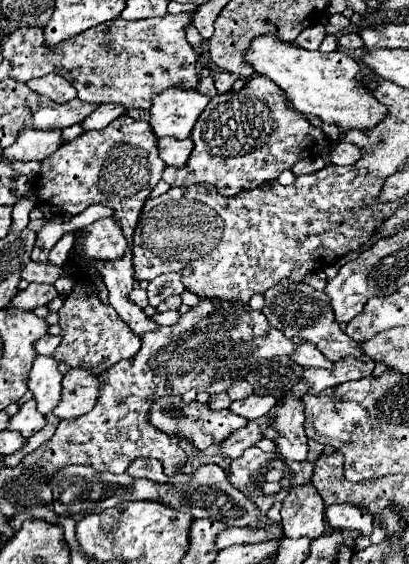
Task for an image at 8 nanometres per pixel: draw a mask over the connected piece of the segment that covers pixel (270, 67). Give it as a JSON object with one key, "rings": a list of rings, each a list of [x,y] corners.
{"rings":[[[268,32],[250,42],[248,50],[244,52],[244,60],[254,68],[256,74],[270,78],[278,88],[282,88],[296,110],[316,114],[324,122],[334,122],[342,132],[350,128],[372,128],[382,120],[382,116],[386,116],[386,108],[370,92],[358,86],[360,68],[356,60],[340,50],[304,50]]]}

